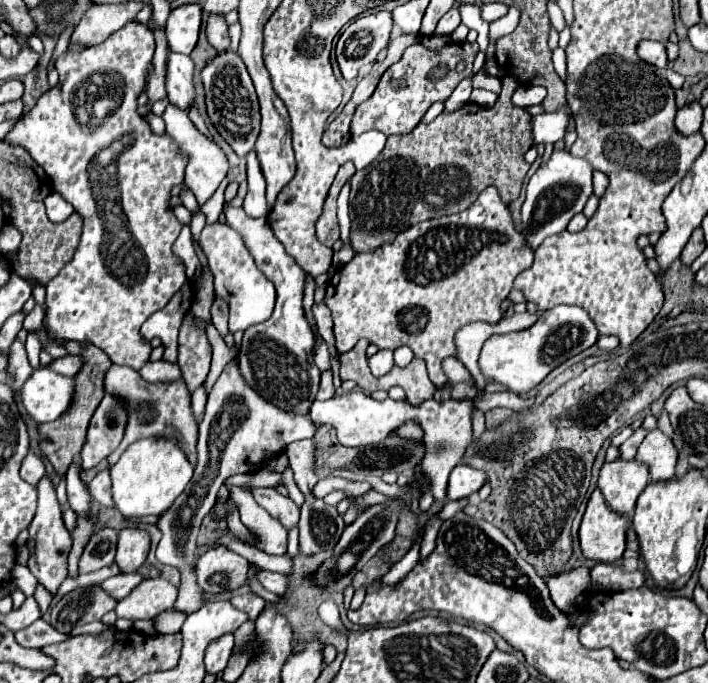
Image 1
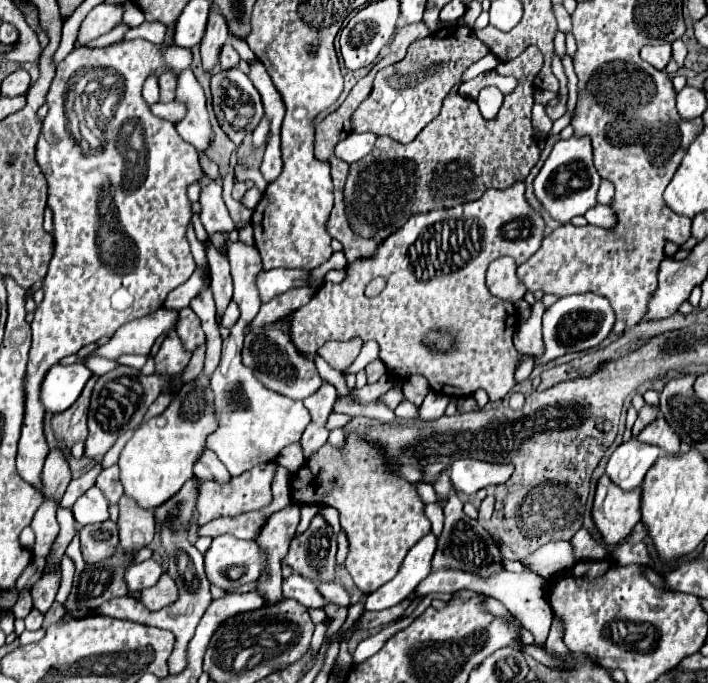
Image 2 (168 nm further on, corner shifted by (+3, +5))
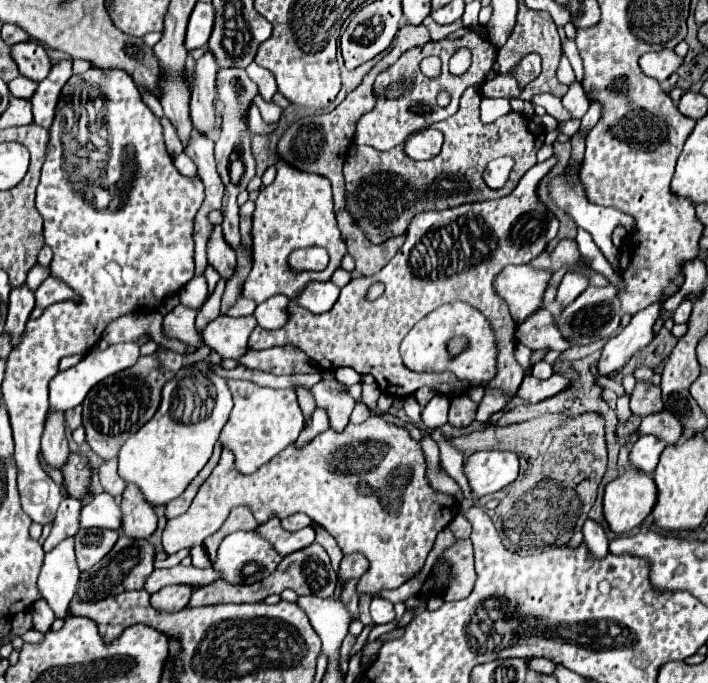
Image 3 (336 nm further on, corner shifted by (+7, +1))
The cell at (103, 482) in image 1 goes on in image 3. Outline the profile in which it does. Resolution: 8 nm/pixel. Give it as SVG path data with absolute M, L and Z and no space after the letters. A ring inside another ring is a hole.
M110 459L110 461L104 461L98 469L98 475L100 475L100 483L104 487L106 493L110 493L112 497L116 495L122 495L122 491L126 489L126 483L118 477L116 473L116 459Z

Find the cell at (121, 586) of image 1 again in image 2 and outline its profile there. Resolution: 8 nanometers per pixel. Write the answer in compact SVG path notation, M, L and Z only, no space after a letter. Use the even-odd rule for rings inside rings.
M154 559L142 561L142 563L134 563L128 571L126 571L126 583L130 591L142 591L146 587L152 587L158 583L158 579L164 575L164 567L160 563L156 563Z

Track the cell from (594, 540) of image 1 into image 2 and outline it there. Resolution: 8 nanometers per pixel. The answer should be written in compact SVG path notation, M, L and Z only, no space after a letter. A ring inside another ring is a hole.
M602 475L596 487L592 517L606 545L622 543L640 521L642 489L624 491Z

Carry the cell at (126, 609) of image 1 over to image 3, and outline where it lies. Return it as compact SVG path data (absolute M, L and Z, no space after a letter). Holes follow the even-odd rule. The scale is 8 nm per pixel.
M168 585L150 597L150 605L158 611L180 611L188 605L192 589L188 585Z

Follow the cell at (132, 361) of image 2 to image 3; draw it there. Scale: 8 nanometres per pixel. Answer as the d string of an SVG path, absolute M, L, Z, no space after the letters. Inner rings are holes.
M120 343L120 345L110 345L104 351L90 351L78 365L66 369L66 371L58 371L54 375L54 379L50 381L50 411L68 411L74 409L76 405L80 405L86 397L86 393L100 383L102 379L132 367L140 357L140 347L136 343Z

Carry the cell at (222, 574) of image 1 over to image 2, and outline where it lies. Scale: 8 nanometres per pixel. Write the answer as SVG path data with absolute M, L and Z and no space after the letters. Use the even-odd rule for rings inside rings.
M234 535L216 537L204 561L208 581L220 589L256 581L266 569L266 553L254 541L242 541Z

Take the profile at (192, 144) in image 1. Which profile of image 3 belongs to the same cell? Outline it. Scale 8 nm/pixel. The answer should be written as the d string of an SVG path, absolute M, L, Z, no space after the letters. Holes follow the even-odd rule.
M214 225L212 231L210 231L210 237L208 237L208 261L210 261L210 265L214 265L214 269L218 269L218 273L224 279L228 279L232 275L232 269L236 265L236 253L226 243L220 225Z

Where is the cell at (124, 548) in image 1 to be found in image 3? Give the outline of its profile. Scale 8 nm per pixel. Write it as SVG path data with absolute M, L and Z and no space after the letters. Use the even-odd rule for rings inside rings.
M128 485L122 493L122 533L130 539L148 539L156 531L156 513L138 493L136 485Z

